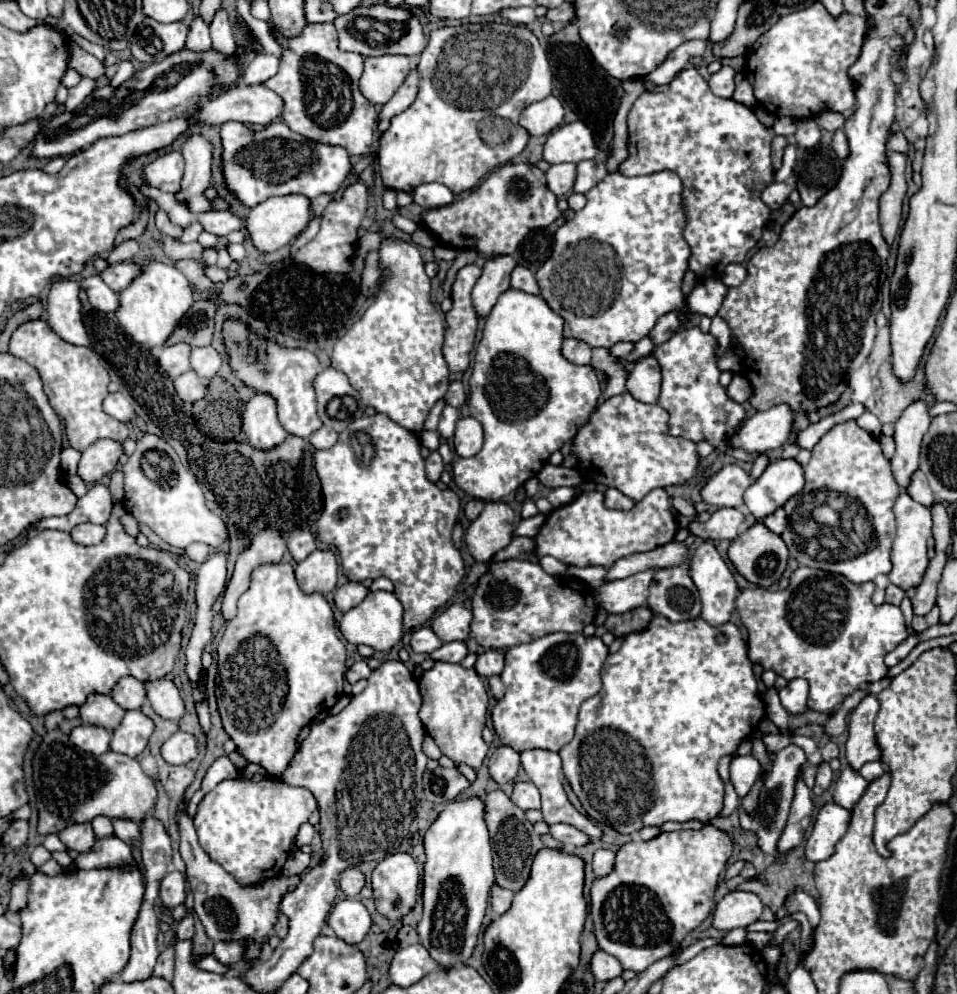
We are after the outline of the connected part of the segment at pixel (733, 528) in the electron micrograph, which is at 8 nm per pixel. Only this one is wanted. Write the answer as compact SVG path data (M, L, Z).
M720 508L706 522L692 522L690 532L708 540L734 540L738 536L738 528L744 522L744 514L738 508Z

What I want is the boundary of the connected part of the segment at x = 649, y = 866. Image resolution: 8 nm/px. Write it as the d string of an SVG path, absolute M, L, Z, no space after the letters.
M706 824L700 830L662 832L652 840L630 840L616 852L614 868L608 876L596 878L590 888L590 914L600 950L612 954L622 968L642 972L652 962L672 954L684 936L692 932L710 914L714 892L726 862L734 850L734 840L728 832Z

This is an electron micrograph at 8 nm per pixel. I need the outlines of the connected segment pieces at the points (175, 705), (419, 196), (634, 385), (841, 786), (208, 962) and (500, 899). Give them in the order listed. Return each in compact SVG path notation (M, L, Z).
M154 680L148 682L148 700L154 708L154 712L166 720L178 722L184 716L184 700L178 692L178 688L172 684L172 680Z
M424 184L414 190L414 202L422 208L440 208L454 202L454 194L444 184Z
M646 356L636 362L634 370L628 376L628 392L646 404L656 404L660 398L662 374L654 356Z
M844 768L834 784L834 804L842 806L846 810L852 810L854 804L864 794L866 786L868 786L868 782L858 772Z
M204 956L204 958L196 960L194 964L196 964L196 968L200 968L200 970L216 972L216 974L226 974L226 970L228 970L228 966L224 966L224 964L220 964L220 962L216 962L216 958L212 958L212 956Z
M492 886L492 910L494 910L494 916L502 916L504 912L508 912L508 908L512 906L512 898L514 898L514 894L510 890L504 890L500 886Z

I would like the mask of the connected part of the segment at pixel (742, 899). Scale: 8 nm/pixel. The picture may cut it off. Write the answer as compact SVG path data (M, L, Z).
M734 890L728 892L714 910L714 928L730 932L734 928L746 928L762 916L762 902L754 892Z

